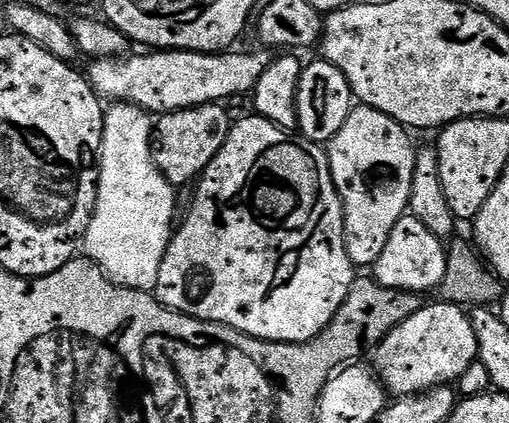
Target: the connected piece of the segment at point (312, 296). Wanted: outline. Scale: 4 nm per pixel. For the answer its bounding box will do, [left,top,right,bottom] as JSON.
[154,116,358,343]

